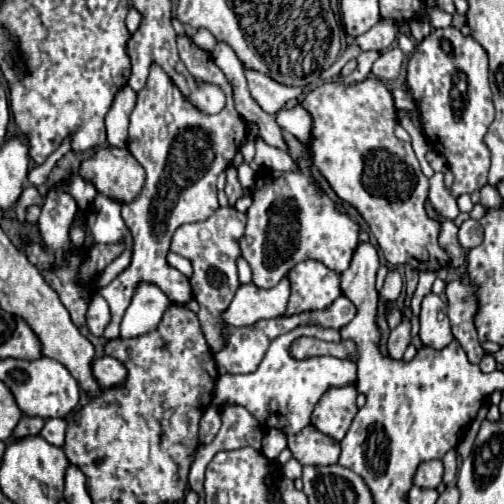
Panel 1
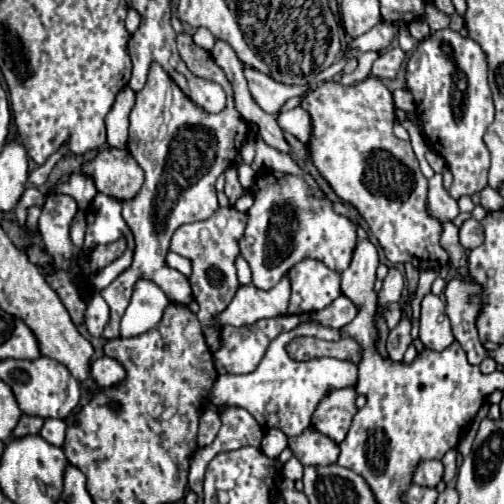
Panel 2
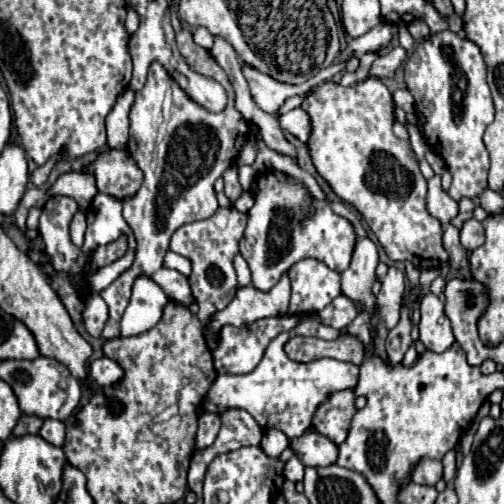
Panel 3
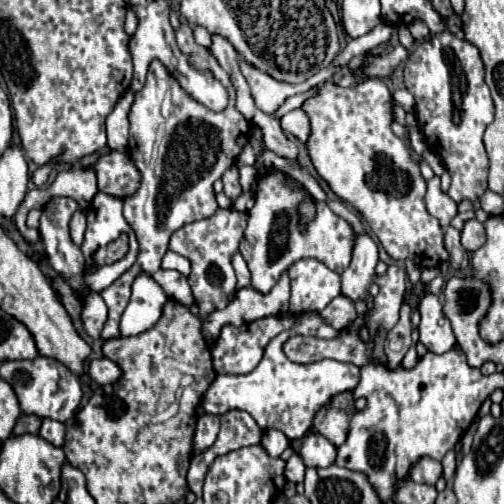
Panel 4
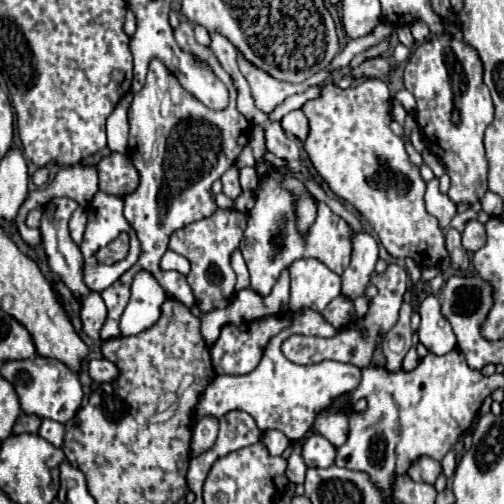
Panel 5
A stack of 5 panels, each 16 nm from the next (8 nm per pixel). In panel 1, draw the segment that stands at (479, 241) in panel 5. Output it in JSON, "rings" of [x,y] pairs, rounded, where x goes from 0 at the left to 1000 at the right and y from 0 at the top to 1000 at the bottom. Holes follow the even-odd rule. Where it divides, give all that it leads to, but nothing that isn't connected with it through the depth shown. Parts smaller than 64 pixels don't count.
{"rings":[[[925,437],[917,448],[913,448],[913,460],[909,460],[909,476],[913,484],[925,492],[925,496],[937,496],[944,488],[956,484],[960,476],[960,456],[952,448],[948,437]]]}

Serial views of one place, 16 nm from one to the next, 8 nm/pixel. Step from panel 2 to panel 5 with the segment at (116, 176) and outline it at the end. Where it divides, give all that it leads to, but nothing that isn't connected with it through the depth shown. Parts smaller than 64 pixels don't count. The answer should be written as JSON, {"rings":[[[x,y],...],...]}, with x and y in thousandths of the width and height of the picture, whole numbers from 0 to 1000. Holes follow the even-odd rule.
{"rings":[[[226,302],[214,313],[202,313],[202,321],[194,325],[194,341],[198,341],[198,377],[210,385],[250,389],[274,369],[274,341],[258,310]]]}

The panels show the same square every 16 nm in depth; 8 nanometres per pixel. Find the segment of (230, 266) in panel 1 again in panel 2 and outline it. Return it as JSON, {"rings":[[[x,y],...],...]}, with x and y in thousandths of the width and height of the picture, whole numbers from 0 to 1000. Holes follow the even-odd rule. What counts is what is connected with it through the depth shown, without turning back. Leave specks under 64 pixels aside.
{"rings":[[[464,409],[456,413],[433,413],[425,421],[421,433],[405,437],[405,440],[381,440],[381,444],[365,444],[357,448],[337,480],[337,496],[373,512],[381,520],[381,548],[377,548],[377,567],[381,567],[381,583],[385,595],[397,607],[393,619],[393,635],[405,651],[405,667],[409,679],[417,687],[417,694],[429,694],[437,687],[437,655],[421,651],[425,627],[433,619],[440,619],[460,587],[472,575],[472,556],[468,556],[468,532],[464,532],[464,512],[472,508],[472,480],[484,464],[488,452],[488,425],[472,421]]]}

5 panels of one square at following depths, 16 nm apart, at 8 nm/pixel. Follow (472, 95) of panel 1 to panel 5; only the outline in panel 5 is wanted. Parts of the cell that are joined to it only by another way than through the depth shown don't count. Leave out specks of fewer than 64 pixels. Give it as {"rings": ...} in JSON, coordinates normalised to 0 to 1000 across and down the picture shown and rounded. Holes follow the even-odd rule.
{"rings":[[[893,67],[833,87],[813,107],[802,135],[802,167],[825,194],[825,242],[849,274],[849,298],[861,302],[893,349],[889,393],[901,405],[944,405],[968,381],[960,313],[960,262],[980,238],[980,210],[964,167],[956,163],[956,123],[933,91],[901,79]]]}

